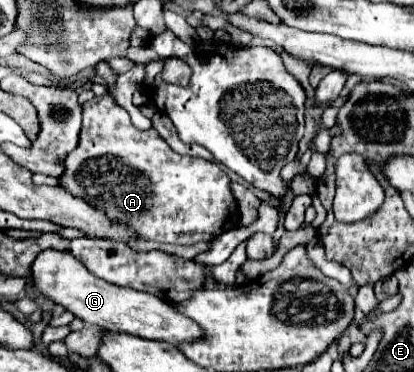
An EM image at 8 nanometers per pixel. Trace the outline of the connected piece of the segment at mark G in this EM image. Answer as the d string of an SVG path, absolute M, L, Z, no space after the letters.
M44 249L30 265L30 271L32 289L36 293L62 305L66 311L74 313L74 317L82 319L86 325L98 325L108 331L130 333L136 337L166 341L172 345L178 345L182 341L194 341L200 337L200 327L196 327L192 319L176 313L164 299L98 279L78 259L74 259L70 251Z

